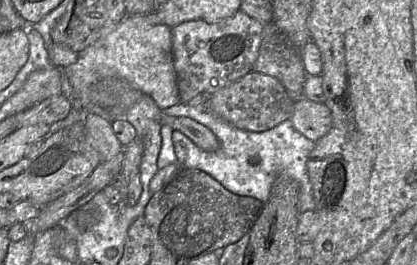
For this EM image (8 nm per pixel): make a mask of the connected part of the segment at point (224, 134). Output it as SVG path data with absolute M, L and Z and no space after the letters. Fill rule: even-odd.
M179 102L166 108L162 113L173 117L191 118L208 127L220 142L220 148L217 151L208 152L198 147L182 132L173 130L172 141L177 163L181 167L202 170L232 193L259 199L264 204L268 201L272 186L277 178L291 178L299 185L297 203L299 214L308 210L315 210L313 189L307 170L307 160L315 148L316 142L298 132L290 120L285 120L266 131L252 132L239 129L218 117L208 109L206 103L189 106ZM250 158L258 158L259 163L252 165Z

